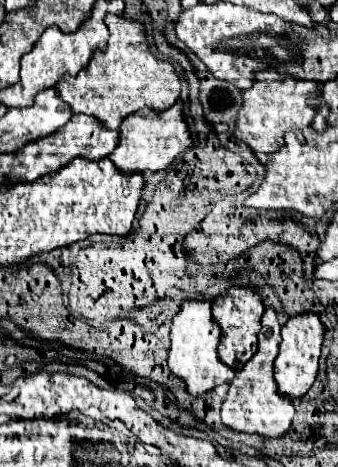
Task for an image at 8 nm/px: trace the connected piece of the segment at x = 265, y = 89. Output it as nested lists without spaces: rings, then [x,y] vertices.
[[[261,70],[255,74],[253,88],[245,90],[241,96],[241,108],[235,120],[233,136],[245,142],[255,154],[273,154],[283,148],[283,132],[297,130],[301,132],[313,120],[311,108],[307,108],[307,96],[313,96],[319,90],[317,82],[299,80],[293,76],[281,76],[275,70]]]

